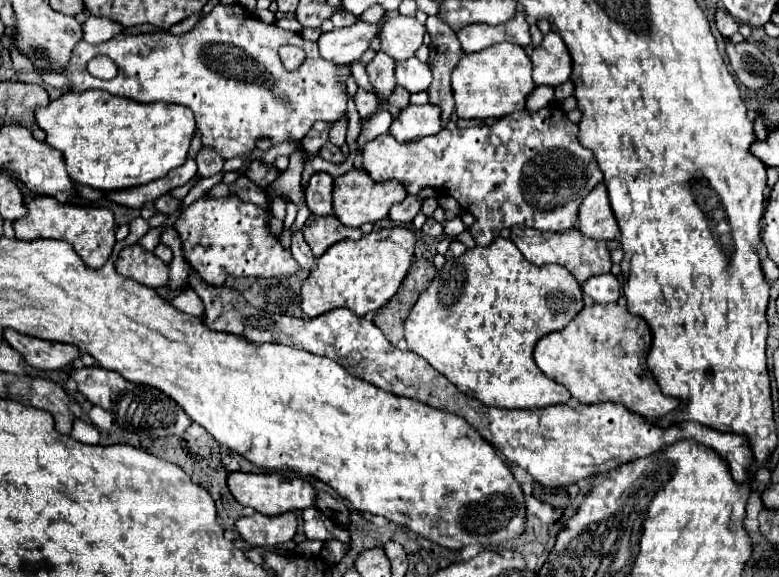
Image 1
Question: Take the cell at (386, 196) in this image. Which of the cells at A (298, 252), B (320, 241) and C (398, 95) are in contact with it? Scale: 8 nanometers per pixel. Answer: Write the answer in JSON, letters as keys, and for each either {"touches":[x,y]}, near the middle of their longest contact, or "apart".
{"A":"apart","B":{"touches":[343,223]},"C":"apart"}

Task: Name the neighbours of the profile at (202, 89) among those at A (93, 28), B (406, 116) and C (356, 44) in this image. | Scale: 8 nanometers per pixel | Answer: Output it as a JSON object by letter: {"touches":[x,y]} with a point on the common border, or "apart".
{"A":{"touches":[101,42]},"B":"apart","C":{"touches":[327,59]}}

